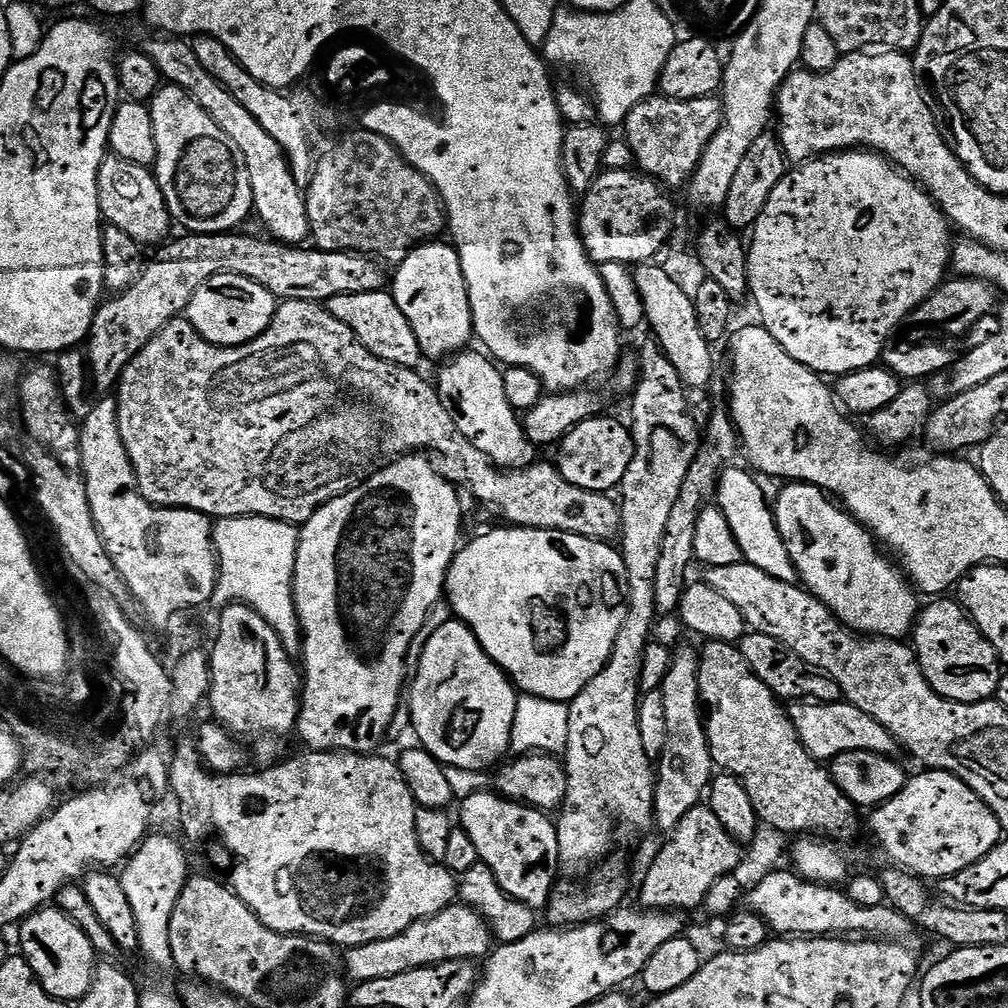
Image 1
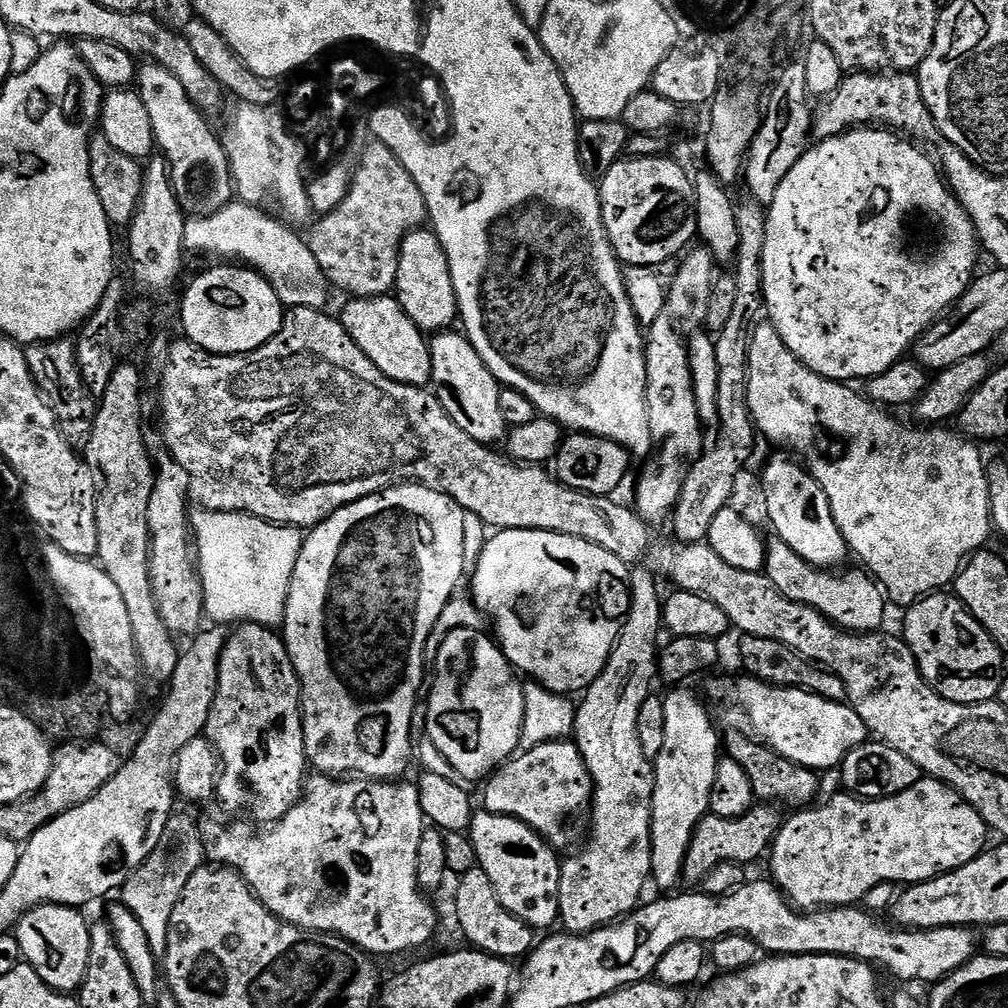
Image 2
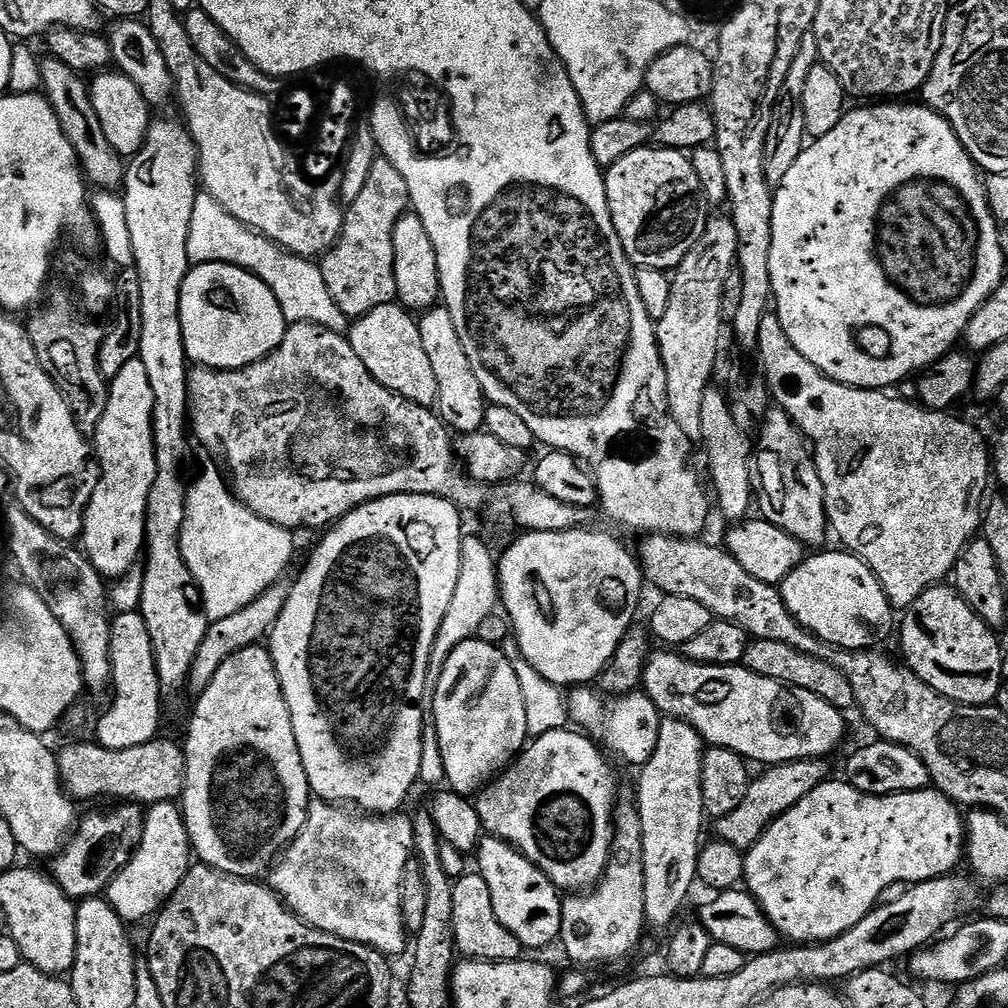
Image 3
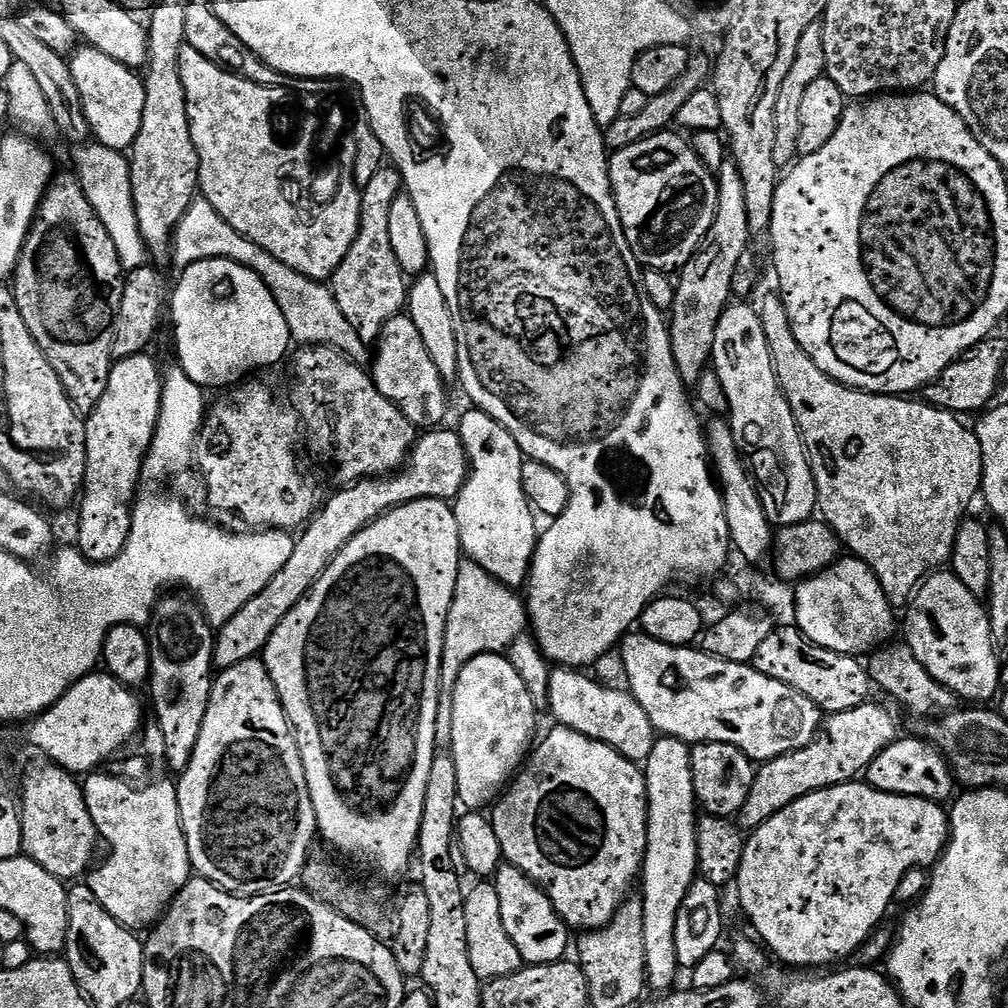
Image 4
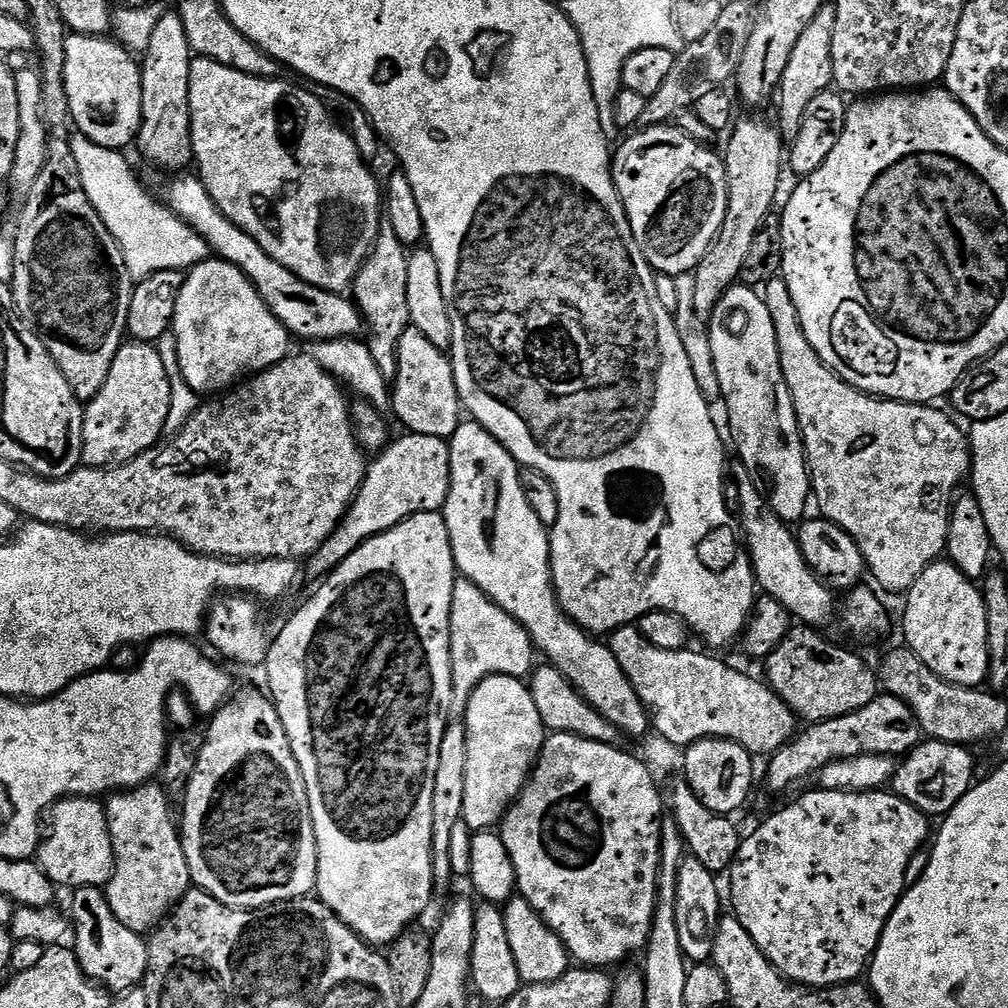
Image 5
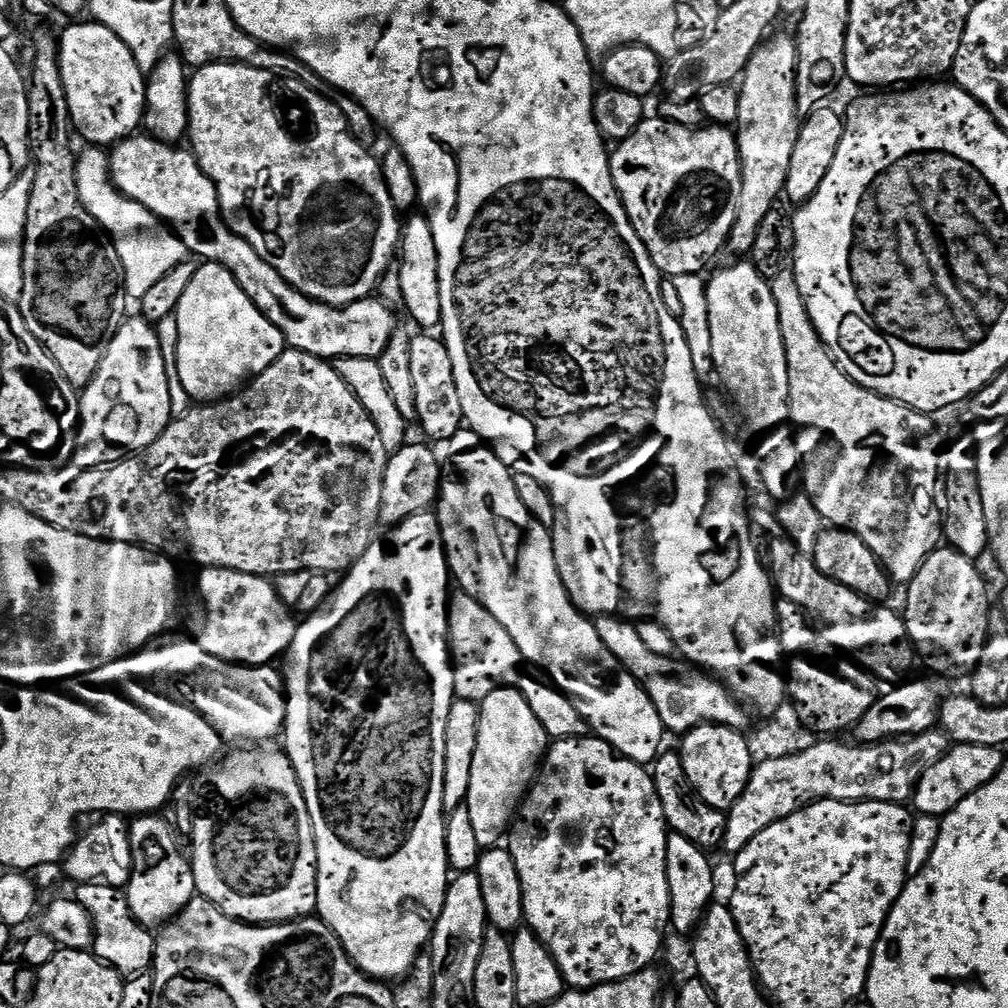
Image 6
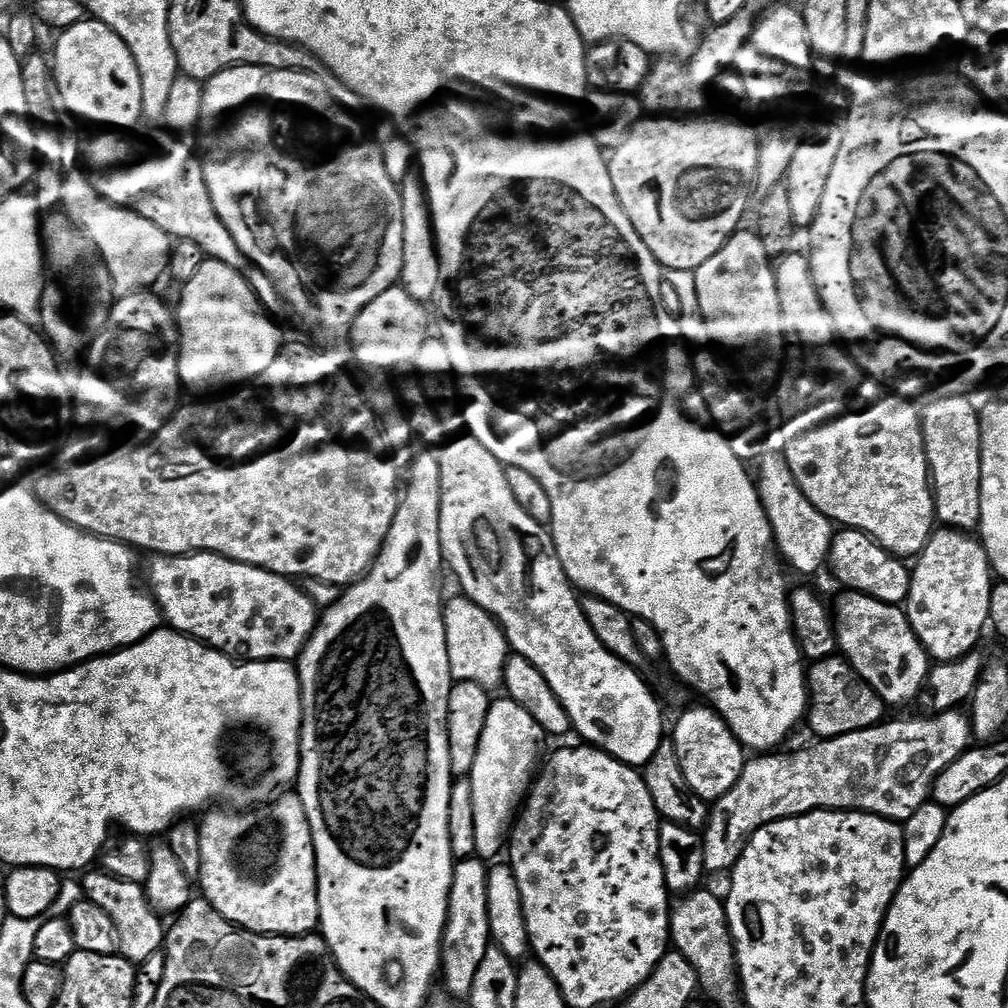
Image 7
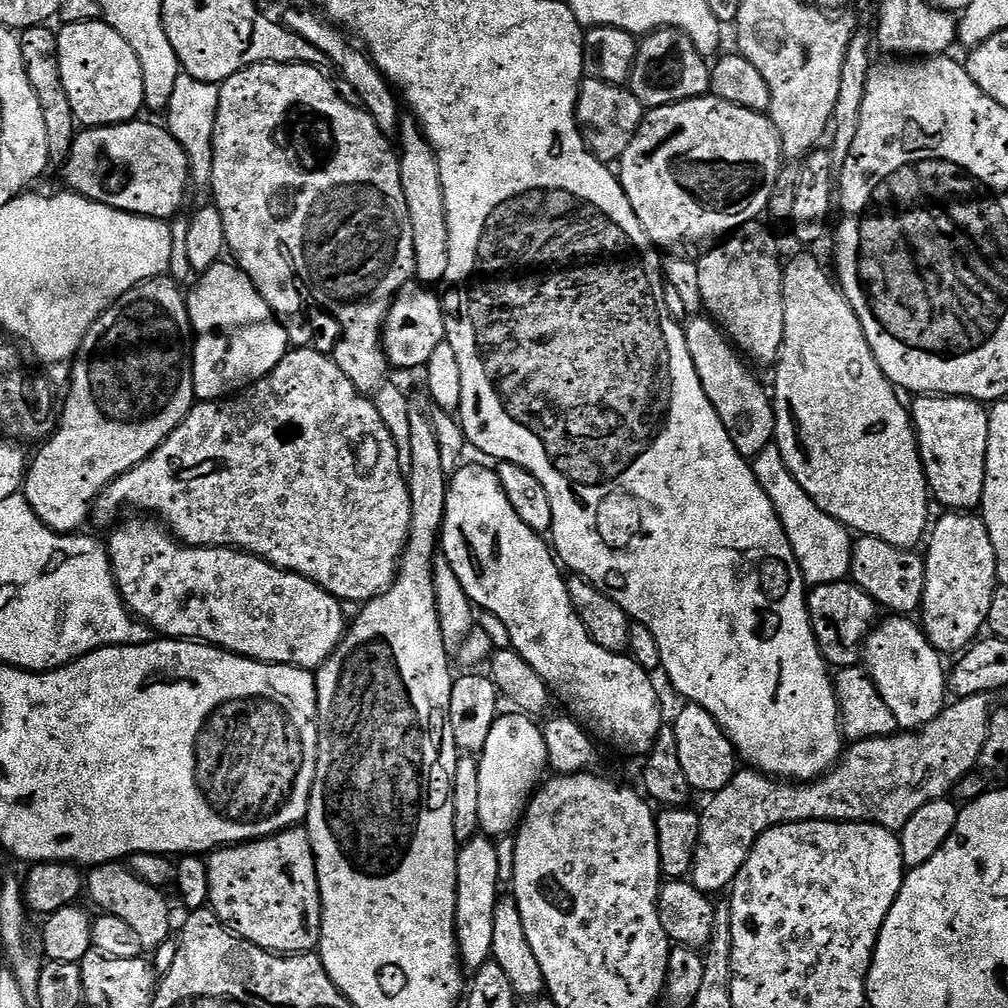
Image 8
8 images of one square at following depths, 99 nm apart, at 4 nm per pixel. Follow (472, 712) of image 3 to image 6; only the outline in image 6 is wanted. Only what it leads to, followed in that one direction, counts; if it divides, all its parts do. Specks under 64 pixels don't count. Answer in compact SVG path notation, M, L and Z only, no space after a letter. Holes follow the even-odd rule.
M501 687L479 702L478 750L474 750L474 767L470 770L467 807L471 825L481 849L495 848L505 839L528 789L542 768L550 747L550 738L534 718L519 687Z

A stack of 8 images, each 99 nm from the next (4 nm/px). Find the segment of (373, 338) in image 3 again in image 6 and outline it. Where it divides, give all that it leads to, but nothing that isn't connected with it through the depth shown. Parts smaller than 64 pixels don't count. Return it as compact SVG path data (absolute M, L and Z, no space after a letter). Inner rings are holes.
M436 334L412 336L410 346L410 370L414 373L414 398L416 399L416 420L424 427L428 436L440 442L454 438L462 431L465 423L462 414L462 398L458 398L458 386L454 382L454 366L450 362L448 348Z

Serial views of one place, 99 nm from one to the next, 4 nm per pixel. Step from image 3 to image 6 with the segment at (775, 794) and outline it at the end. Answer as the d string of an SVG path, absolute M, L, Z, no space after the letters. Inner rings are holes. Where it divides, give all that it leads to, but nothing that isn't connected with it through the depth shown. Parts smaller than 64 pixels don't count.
M909 679L893 687L896 688L893 692L888 692L885 696L884 693L877 695L874 706L870 706L870 710L855 726L855 739L861 744L881 744L883 740L899 740L933 731L940 718L940 707L945 700L946 691L940 681L943 679L932 679L936 680Z

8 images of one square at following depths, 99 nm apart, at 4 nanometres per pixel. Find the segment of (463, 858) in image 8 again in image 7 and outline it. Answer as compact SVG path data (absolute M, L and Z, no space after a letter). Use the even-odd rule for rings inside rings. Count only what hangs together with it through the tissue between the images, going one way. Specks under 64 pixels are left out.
M479 858L459 861L452 869L452 889L448 899L448 924L440 944L440 972L442 984L449 996L467 998L474 986L474 973L478 970L486 950L490 947L490 918L486 910L486 886L489 865Z

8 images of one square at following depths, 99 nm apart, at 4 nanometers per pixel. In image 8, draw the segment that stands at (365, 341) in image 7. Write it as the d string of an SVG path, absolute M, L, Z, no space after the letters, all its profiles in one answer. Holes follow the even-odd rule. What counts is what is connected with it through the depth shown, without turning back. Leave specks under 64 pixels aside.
M410 282L392 301L392 308L384 320L384 356L389 365L396 368L423 369L430 362L430 354L445 343L444 305L441 297L436 296L431 287L419 282Z

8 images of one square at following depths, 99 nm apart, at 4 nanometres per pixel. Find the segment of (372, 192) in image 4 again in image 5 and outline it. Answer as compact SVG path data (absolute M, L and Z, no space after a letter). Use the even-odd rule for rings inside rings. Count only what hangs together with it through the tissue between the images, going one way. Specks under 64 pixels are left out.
M387 218L381 219L380 229L376 235L376 245L364 259L364 264L358 270L356 280L350 289L351 299L360 314L363 323L368 328L366 343L370 355L382 373L382 378L389 382L395 381L398 370L398 342L402 334L410 326L410 305L406 302L406 270L408 269L409 249L394 234L394 226L390 226Z

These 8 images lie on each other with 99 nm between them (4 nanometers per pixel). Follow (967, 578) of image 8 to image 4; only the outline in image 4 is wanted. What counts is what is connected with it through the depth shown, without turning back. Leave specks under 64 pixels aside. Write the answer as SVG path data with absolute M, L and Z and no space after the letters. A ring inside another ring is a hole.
M937 570L924 581L916 590L907 605L908 613L902 616L903 639L908 644L914 656L922 666L929 671L934 679L944 688L948 688L956 698L964 702L988 702L988 700L1001 691L1000 663L1001 657L996 651L996 644L990 634L990 618L987 607L979 597L970 594L966 586L953 574L951 570Z

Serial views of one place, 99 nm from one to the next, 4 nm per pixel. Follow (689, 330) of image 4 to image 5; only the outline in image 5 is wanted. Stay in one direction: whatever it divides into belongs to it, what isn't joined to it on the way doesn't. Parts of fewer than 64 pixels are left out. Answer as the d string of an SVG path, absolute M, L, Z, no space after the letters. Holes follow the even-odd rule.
M744 120L731 129L727 137L728 145L722 148L722 159L726 170L726 182L728 183L728 205L726 206L726 218L720 227L720 233L716 241L706 250L706 254L698 262L696 271L691 273L694 282L694 310L701 318L711 317L716 309L716 304L733 284L740 280L742 262L746 262L746 253L749 252L754 242L754 234L758 234L758 226L773 211L772 203L776 200L776 191L780 188L780 167L786 164L786 142L780 136L779 127L775 123L767 124L764 120Z

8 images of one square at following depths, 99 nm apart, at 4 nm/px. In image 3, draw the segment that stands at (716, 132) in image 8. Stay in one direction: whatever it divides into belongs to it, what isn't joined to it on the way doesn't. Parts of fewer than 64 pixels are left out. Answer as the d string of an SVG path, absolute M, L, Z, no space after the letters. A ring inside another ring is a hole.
M645 146L634 150L626 154L622 162L607 169L604 185L614 230L622 242L628 261L636 268L675 269L682 258L686 258L690 246L694 246L694 242L702 238L702 230L706 230L710 205L704 198L704 191L691 159L681 149Z

